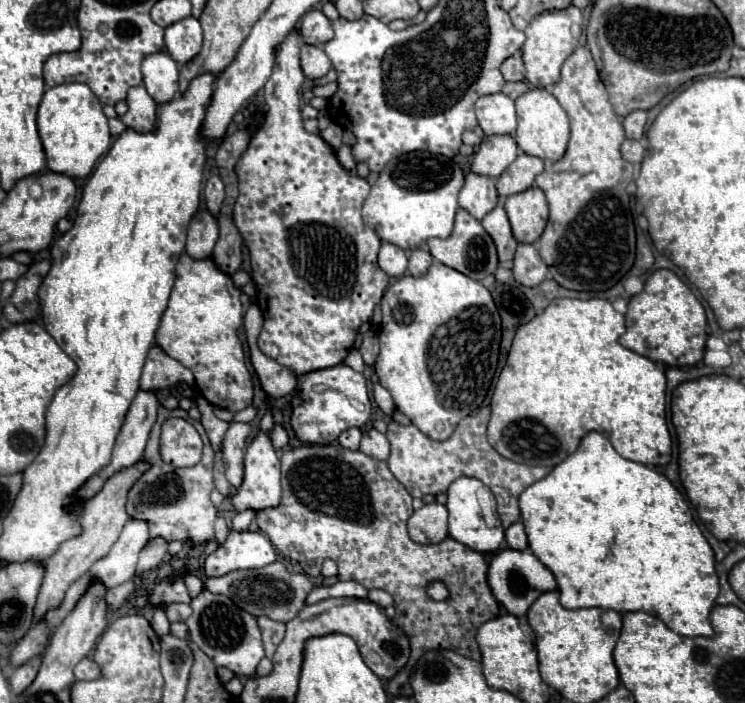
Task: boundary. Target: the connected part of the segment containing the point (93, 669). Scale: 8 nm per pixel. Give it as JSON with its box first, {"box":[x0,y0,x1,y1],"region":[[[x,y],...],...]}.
{"box":[74,658,100,680],"region":[[[84,658],[76,664],[74,676],[76,676],[76,680],[98,680],[100,678],[100,666],[92,658]]]}

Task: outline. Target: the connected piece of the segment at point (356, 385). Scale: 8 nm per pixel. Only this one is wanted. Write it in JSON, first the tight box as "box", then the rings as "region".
{"box":[290,364,372,444],"region":[[[336,364],[324,370],[312,370],[298,378],[298,386],[292,394],[290,426],[296,438],[304,444],[332,444],[344,430],[352,426],[364,426],[372,416],[372,404],[368,396],[366,378],[354,372],[350,366]]]}

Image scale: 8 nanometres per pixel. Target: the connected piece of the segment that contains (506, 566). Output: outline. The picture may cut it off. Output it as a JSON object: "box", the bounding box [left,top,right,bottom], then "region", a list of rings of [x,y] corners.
{"box":[488,550,556,616],"region":[[[500,550],[494,554],[490,568],[488,568],[488,584],[492,586],[492,592],[496,600],[514,616],[526,616],[530,606],[536,602],[536,598],[544,592],[556,590],[554,574],[528,550]]]}

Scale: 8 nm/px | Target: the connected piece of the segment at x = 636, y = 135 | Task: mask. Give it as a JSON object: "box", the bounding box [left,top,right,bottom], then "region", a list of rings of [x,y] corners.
{"box":[624,110,648,140],"region":[[[634,110],[632,114],[628,114],[628,116],[624,118],[624,130],[626,130],[626,138],[640,140],[640,138],[644,136],[646,120],[648,120],[648,114],[646,114],[644,110]]]}

